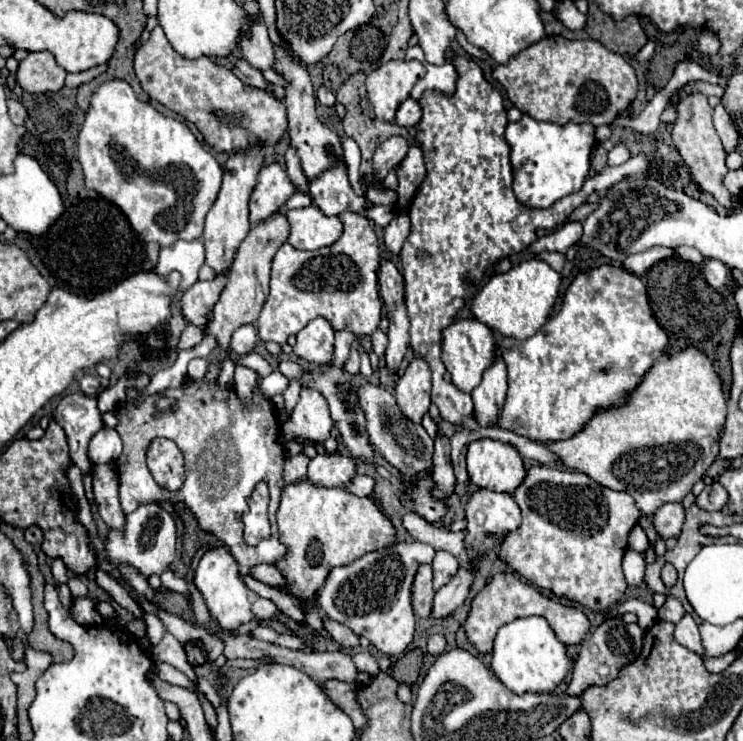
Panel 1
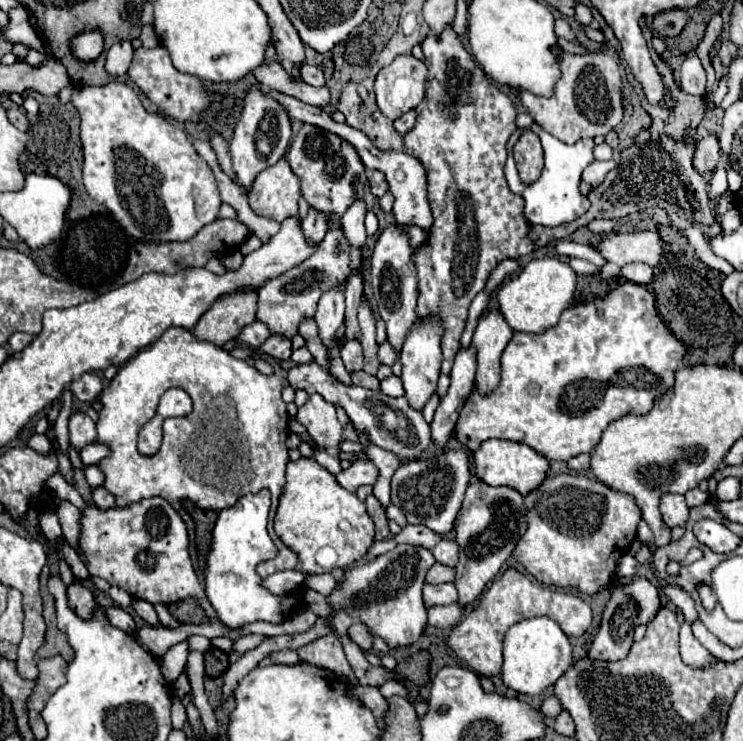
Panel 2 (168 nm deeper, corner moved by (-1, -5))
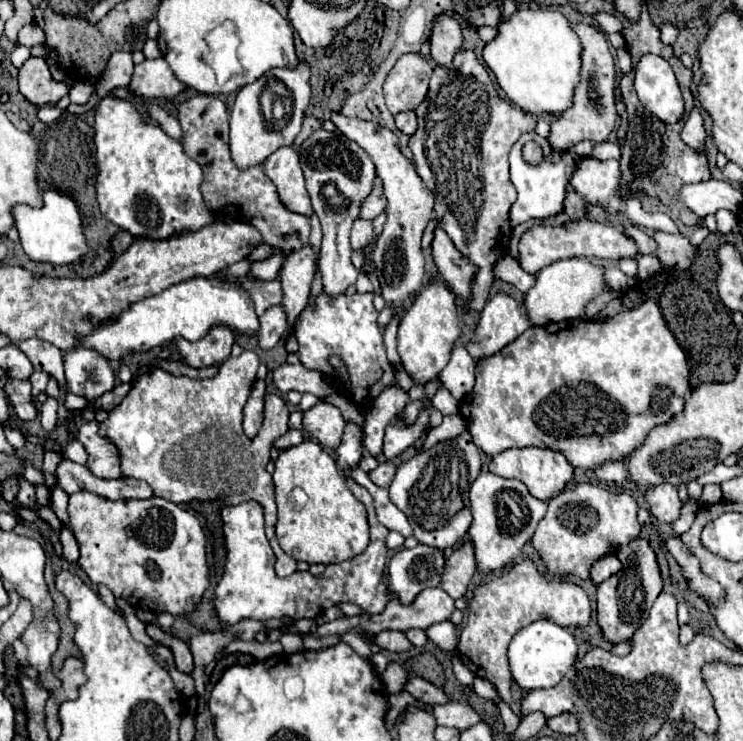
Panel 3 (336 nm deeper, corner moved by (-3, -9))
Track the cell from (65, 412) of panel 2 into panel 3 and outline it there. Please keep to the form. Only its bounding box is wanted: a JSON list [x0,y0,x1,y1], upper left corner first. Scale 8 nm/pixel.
[19,339,65,385]

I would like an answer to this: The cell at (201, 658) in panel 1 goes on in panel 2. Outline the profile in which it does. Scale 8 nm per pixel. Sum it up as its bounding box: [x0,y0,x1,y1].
[205,649,227,677]

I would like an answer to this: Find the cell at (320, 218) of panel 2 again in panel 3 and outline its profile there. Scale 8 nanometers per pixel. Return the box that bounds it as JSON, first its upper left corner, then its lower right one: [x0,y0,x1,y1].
[279,247,315,329]

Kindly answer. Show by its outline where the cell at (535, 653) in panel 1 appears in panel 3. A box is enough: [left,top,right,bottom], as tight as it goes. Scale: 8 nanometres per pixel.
[509,621,577,689]

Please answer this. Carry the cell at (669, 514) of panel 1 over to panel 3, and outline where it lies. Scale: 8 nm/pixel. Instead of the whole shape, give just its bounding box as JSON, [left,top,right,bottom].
[645,483,681,523]

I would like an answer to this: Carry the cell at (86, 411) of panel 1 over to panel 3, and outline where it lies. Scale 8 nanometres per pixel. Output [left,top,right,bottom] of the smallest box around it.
[77,421,121,479]

